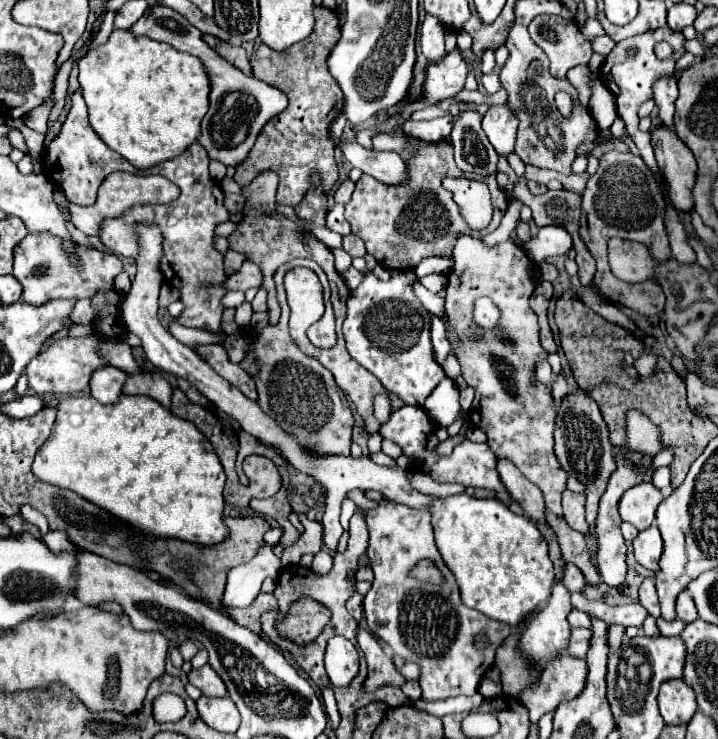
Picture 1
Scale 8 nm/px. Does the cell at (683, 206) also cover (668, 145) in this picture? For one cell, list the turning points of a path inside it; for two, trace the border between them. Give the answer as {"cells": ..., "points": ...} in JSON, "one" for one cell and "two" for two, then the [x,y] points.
{"cells":"one","points":[[675,176]]}

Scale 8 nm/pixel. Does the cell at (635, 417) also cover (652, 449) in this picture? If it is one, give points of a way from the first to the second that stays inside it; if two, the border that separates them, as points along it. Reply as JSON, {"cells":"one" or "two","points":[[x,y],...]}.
{"cells":"one","points":[[645,433]]}

